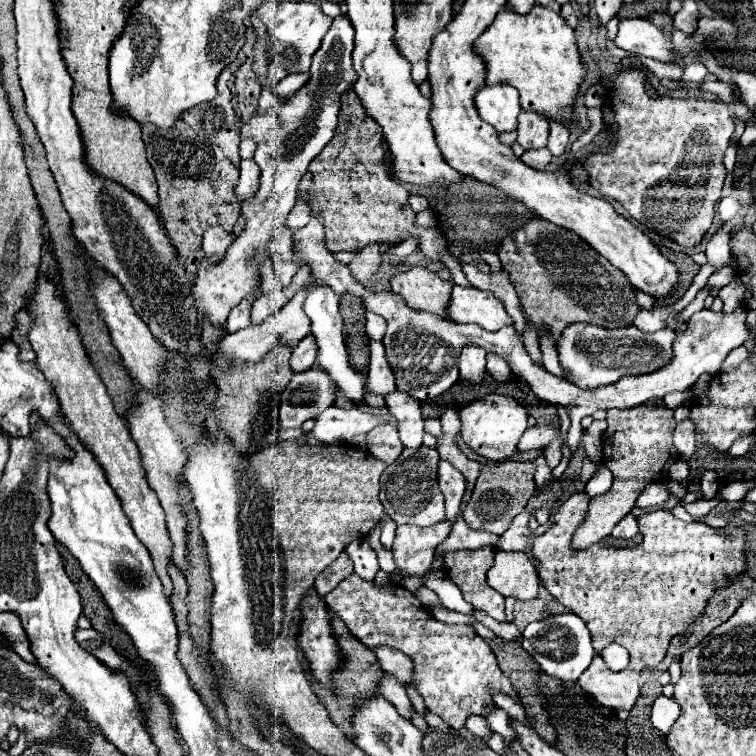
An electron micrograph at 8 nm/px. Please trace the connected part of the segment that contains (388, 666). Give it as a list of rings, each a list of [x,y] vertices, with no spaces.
[[[380,646],[372,650],[384,672],[392,672],[402,684],[412,682],[412,660],[406,654],[402,654],[400,650],[388,648],[388,646]]]

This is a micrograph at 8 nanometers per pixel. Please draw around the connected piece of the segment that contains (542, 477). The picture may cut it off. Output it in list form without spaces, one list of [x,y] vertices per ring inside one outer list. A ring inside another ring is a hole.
[[[538,458],[534,464],[538,466],[538,470],[536,470],[536,486],[542,488],[552,478],[552,468],[546,464],[544,458]]]

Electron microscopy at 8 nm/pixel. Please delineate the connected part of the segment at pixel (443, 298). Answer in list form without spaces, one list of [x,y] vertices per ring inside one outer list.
[[[412,266],[408,272],[400,272],[392,276],[390,288],[402,294],[408,306],[444,316],[446,314],[444,308],[450,302],[452,282],[442,280],[436,272],[424,266]]]

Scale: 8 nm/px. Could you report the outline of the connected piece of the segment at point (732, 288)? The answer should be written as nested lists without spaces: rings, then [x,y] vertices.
[[[732,280],[732,284],[728,286],[728,290],[720,290],[720,298],[724,302],[722,306],[722,314],[732,314],[734,308],[738,308],[744,300],[744,284],[740,284],[740,280]]]

